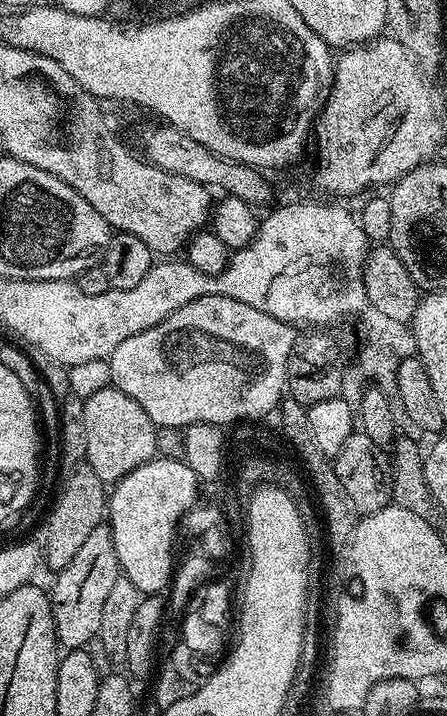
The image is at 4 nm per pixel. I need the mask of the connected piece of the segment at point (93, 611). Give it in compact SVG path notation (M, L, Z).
M107 523L100 524L86 537L86 542L82 542L82 547L70 562L66 562L64 569L55 573L56 581L50 587L56 639L61 649L84 648L92 639L99 637L102 606L121 574L118 554L114 554L112 532Z

